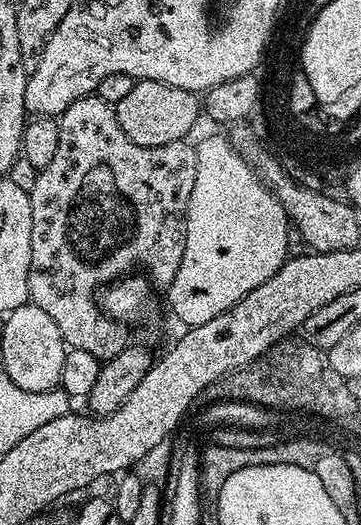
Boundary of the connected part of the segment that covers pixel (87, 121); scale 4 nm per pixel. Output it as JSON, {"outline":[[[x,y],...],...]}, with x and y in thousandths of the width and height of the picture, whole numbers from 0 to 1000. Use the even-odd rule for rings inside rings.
{"outline":[[[269,177],[202,192],[158,225],[158,291],[147,307],[94,335],[97,350],[80,356],[91,390],[83,575],[147,604],[188,663],[235,665],[235,672],[258,672],[258,680],[294,688],[357,657],[355,625],[285,590],[269,564],[296,541],[377,512],[393,512],[443,550],[471,547],[479,528],[490,528],[518,450],[510,404],[535,368],[535,345],[546,345],[546,291],[518,269],[432,280],[368,276],[368,269],[346,261],[346,246],[324,238],[316,202],[280,192]]]}

